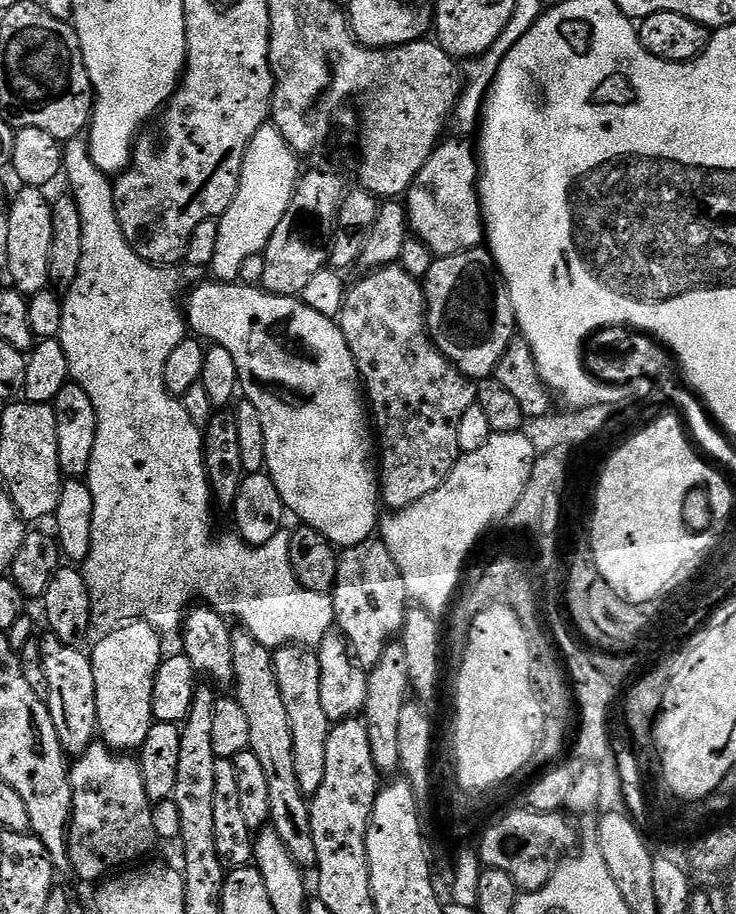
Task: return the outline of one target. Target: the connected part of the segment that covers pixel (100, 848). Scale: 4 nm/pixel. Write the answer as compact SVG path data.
M94 742L81 756L71 761L68 777L72 787L72 822L68 825L67 863L72 864L73 870L82 879L103 881L117 870L135 865L135 860L142 859L158 844L152 817L154 802L146 794L141 762L135 755L114 752L107 744Z

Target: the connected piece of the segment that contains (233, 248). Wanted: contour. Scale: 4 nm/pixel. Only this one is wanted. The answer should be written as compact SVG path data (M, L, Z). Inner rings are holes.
M271 122L263 124L244 155L236 200L218 220L220 237L210 265L210 271L216 275L213 277L217 281L239 281L242 266L247 260L251 256L261 255L268 247L274 230L278 230L278 222L282 222L292 195L296 192L296 185L302 175L299 163L301 164L301 161L276 125Z

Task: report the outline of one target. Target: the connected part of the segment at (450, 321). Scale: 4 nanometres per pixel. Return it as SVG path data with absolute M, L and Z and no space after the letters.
M481 246L433 259L430 274L424 276L422 283L428 306L428 334L436 349L469 380L489 379L510 342L518 336L508 286L492 253Z

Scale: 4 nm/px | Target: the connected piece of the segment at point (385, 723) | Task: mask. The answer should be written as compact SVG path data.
M400 642L388 645L375 668L368 672L368 700L364 703L362 719L370 734L370 754L374 754L377 772L400 772L402 753L398 750L398 724L402 719L404 705L409 703L410 687L407 674L406 650Z

